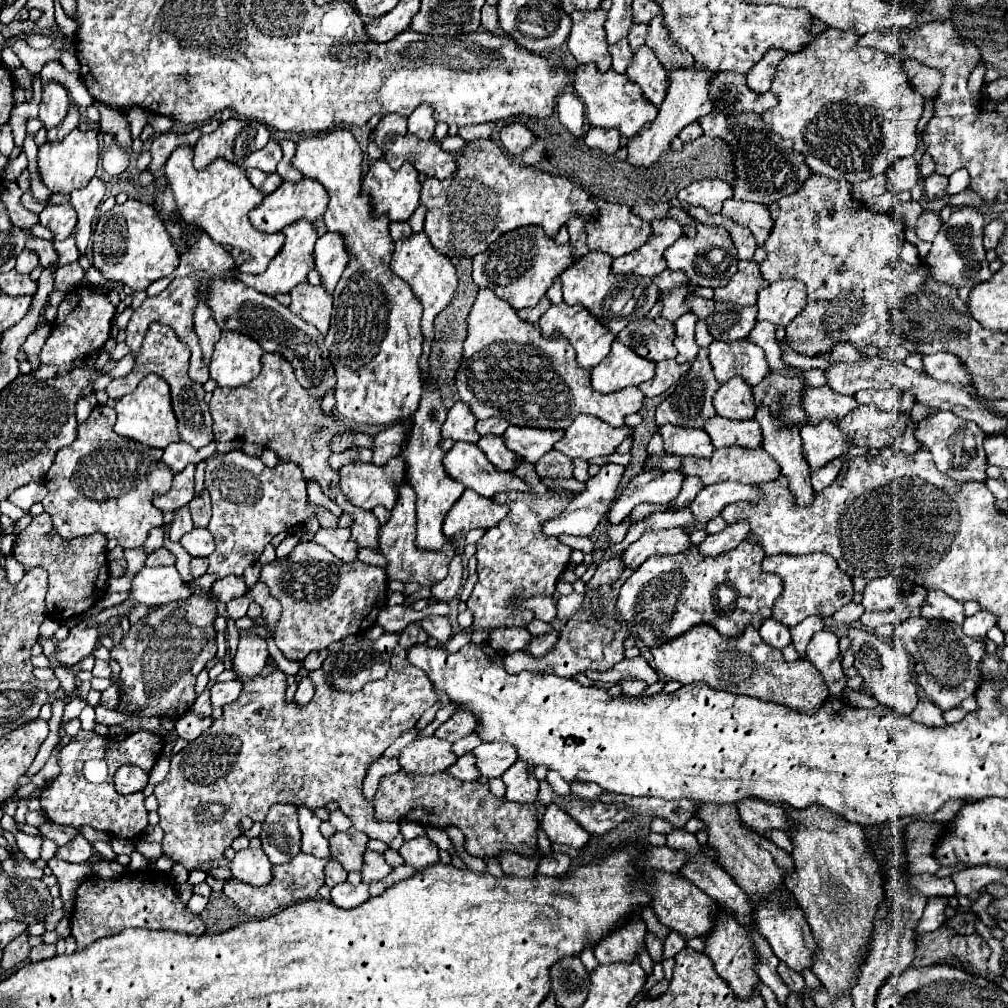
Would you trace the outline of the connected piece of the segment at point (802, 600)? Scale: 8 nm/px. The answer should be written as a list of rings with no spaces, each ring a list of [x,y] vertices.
[[[779,554],[779,556],[769,556],[763,560],[763,570],[779,576],[783,580],[783,594],[775,602],[773,616],[785,624],[785,626],[795,626],[803,618],[811,614],[819,616],[831,616],[835,614],[841,606],[853,600],[853,584],[847,574],[843,574],[837,566],[837,562],[827,556],[827,554],[807,554],[807,556],[789,556],[789,554]]]

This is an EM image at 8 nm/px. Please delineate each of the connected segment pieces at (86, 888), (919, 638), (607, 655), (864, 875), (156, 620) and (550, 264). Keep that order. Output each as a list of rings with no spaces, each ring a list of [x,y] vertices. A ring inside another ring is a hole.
[[[161,872],[125,874],[117,880],[89,878],[77,888],[75,910],[71,916],[71,934],[77,940],[77,948],[85,948],[99,938],[119,934],[127,928],[173,930],[193,936],[201,936],[205,932],[201,918],[179,902],[173,882]]]
[[[921,616],[907,618],[895,632],[893,642],[903,646],[915,660],[915,682],[943,710],[957,708],[965,698],[973,696],[981,682],[979,664],[985,650],[985,638],[969,638],[963,628],[947,620],[927,620]]]
[[[575,614],[563,626],[555,648],[547,656],[535,658],[523,650],[513,652],[505,656],[505,668],[509,674],[519,674],[523,670],[539,670],[539,672],[545,670],[563,678],[573,678],[575,674],[589,668],[597,672],[607,672],[611,666],[615,666],[623,658],[623,640],[627,636],[629,636],[627,626],[613,618],[597,618],[595,614]]]
[[[819,804],[803,810],[787,810],[783,806],[783,810],[791,820],[787,836],[793,842],[791,858],[795,862],[795,874],[787,878],[787,888],[805,912],[811,934],[817,940],[811,970],[829,994],[849,992],[859,974],[857,958],[861,948],[867,946],[877,904],[883,898],[879,864],[867,852],[865,834],[859,824],[837,818],[837,814]]]
[[[191,594],[183,602],[169,602],[151,610],[141,624],[131,626],[129,636],[115,644],[111,658],[121,666],[121,712],[141,710],[143,716],[183,716],[195,702],[195,678],[217,654],[215,628],[217,606],[207,594]]]
[[[521,226],[501,234],[485,252],[473,258],[473,282],[479,288],[491,288],[499,298],[509,302],[515,310],[535,306],[555,282],[555,278],[577,262],[571,242],[557,244],[543,234],[541,226]]]

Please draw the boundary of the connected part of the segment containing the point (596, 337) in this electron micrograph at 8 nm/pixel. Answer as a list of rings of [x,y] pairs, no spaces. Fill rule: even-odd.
[[[561,302],[561,304],[553,304],[541,318],[539,318],[539,328],[541,328],[541,334],[543,336],[547,336],[547,338],[553,338],[553,336],[561,336],[561,338],[565,338],[573,348],[575,348],[575,352],[577,352],[577,364],[581,366],[581,368],[593,368],[593,366],[597,366],[607,354],[609,354],[609,350],[611,350],[611,342],[613,342],[613,334],[605,328],[605,326],[601,326],[591,314],[589,314],[589,310],[585,308],[585,306],[579,306],[579,304],[575,304],[575,306],[569,306],[569,304],[565,304],[565,302]]]

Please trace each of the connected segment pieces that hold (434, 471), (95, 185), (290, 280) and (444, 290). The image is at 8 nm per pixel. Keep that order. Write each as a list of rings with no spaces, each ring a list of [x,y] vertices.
[[[425,388],[421,404],[419,404],[417,412],[413,414],[411,436],[407,440],[407,446],[401,450],[401,458],[405,460],[405,466],[407,466],[405,468],[407,480],[417,494],[417,538],[415,538],[415,546],[421,548],[421,550],[439,550],[449,542],[449,538],[445,538],[445,534],[441,532],[443,518],[447,516],[447,510],[451,510],[453,502],[465,490],[465,486],[455,482],[445,472],[445,468],[441,464],[445,452],[439,448],[439,442],[441,442],[439,428],[445,422],[445,418],[447,418],[447,410],[441,406],[439,392],[435,392],[433,388]]]
[[[97,176],[91,178],[91,182],[85,188],[75,190],[71,194],[69,204],[75,208],[75,212],[79,216],[77,228],[75,228],[75,238],[77,238],[77,246],[79,246],[81,254],[85,254],[89,232],[91,232],[91,222],[93,222],[95,210],[101,204],[103,196],[105,196],[105,186],[103,186],[103,180],[99,180]]]
[[[299,220],[299,244],[295,240],[285,240],[279,254],[271,260],[263,274],[243,274],[239,272],[239,280],[247,286],[275,296],[287,294],[291,288],[307,280],[307,272],[313,268],[313,244],[317,240],[317,232],[311,222]]]
[[[419,232],[419,234],[413,234],[411,238],[405,238],[403,242],[395,242],[395,254],[391,258],[391,264],[389,268],[401,278],[405,280],[413,292],[417,294],[417,298],[421,300],[423,304],[423,318],[421,318],[421,328],[423,328],[423,336],[425,336],[425,342],[423,342],[423,358],[421,358],[421,370],[423,370],[423,378],[427,376],[427,356],[429,356],[429,346],[431,346],[431,340],[433,340],[433,318],[455,298],[455,290],[459,286],[457,282],[457,270],[455,266],[451,264],[451,260],[437,252],[427,234],[425,232]]]

